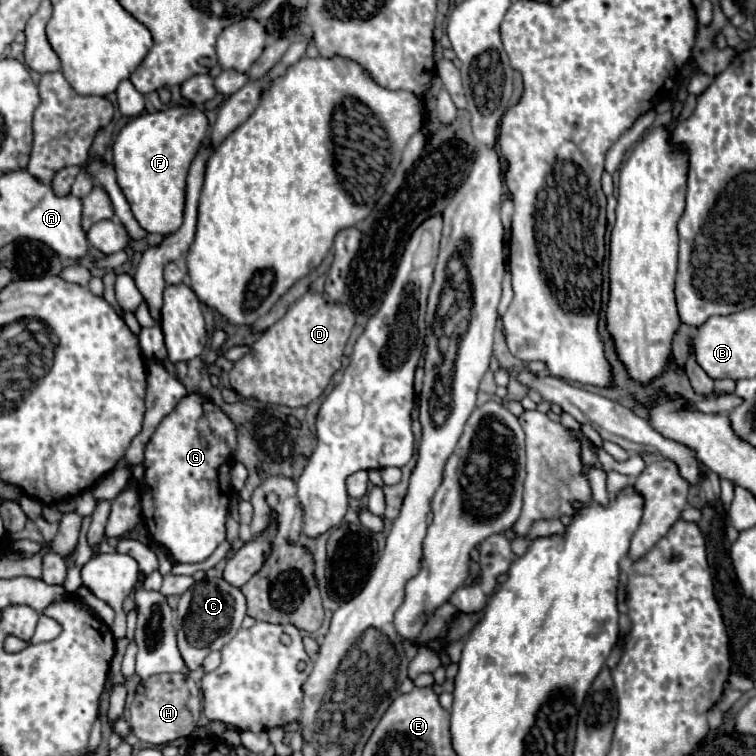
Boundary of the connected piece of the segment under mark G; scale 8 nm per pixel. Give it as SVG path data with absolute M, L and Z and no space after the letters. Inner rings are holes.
M189 394L179 406L163 418L153 438L145 448L145 478L143 478L143 514L151 536L165 546L173 562L199 564L207 560L213 550L225 540L225 518L231 498L229 470L237 446L237 430L233 422L205 396Z

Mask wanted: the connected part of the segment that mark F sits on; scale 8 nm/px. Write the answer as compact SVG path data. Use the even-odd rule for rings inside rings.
M192 105L171 106L155 114L145 112L121 128L113 144L117 182L131 204L133 216L147 232L173 234L183 224L185 178L207 128L207 116Z

